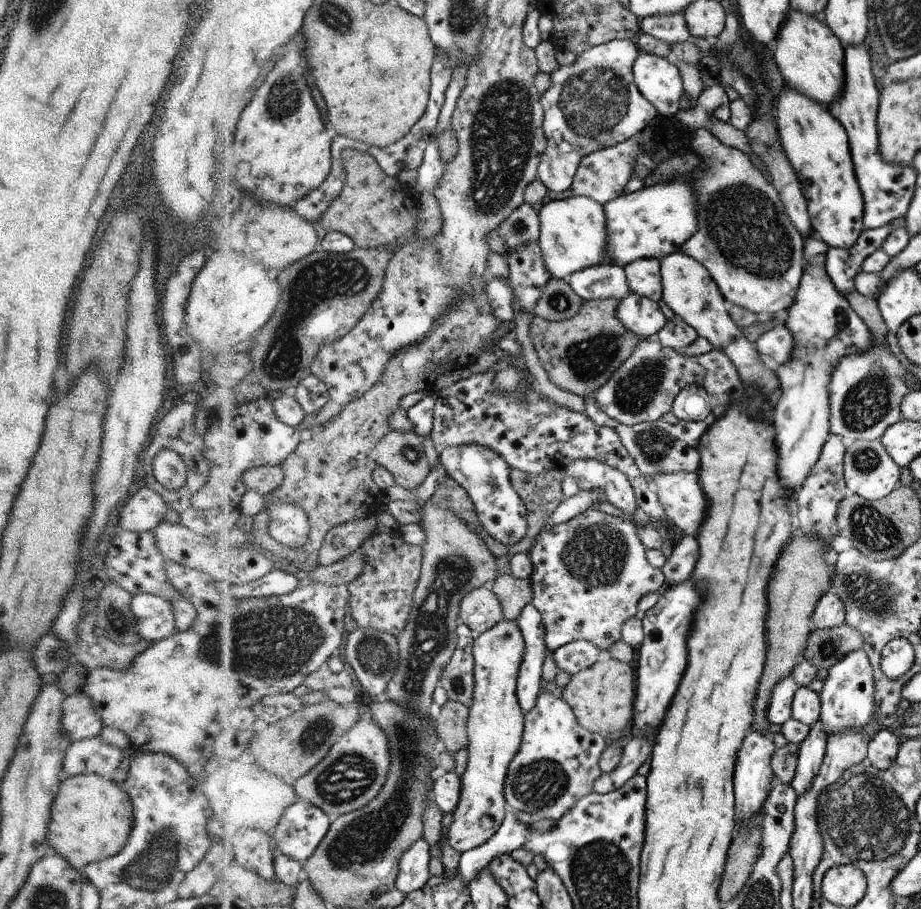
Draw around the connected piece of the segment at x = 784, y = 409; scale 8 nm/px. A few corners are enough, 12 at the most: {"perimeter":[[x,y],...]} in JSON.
{"perimeter":[[804,239],[804,276],[782,323],[796,348],[773,405],[790,494],[832,433],[837,362],[869,327]]}

